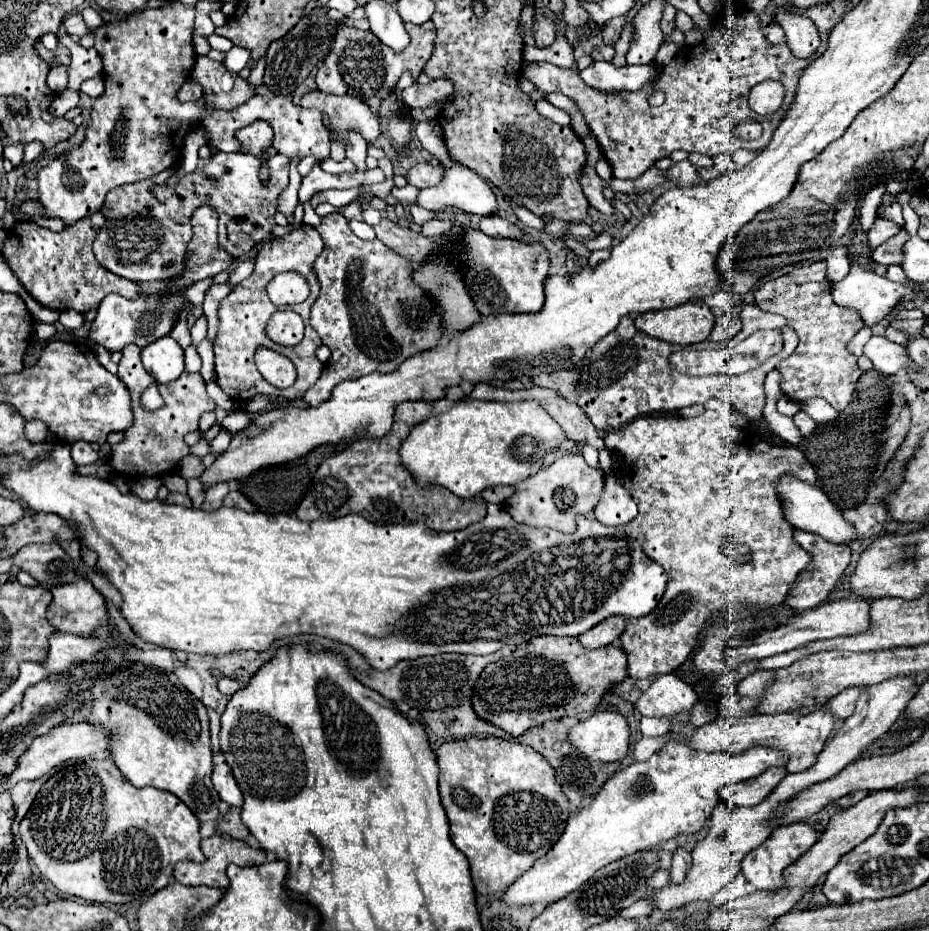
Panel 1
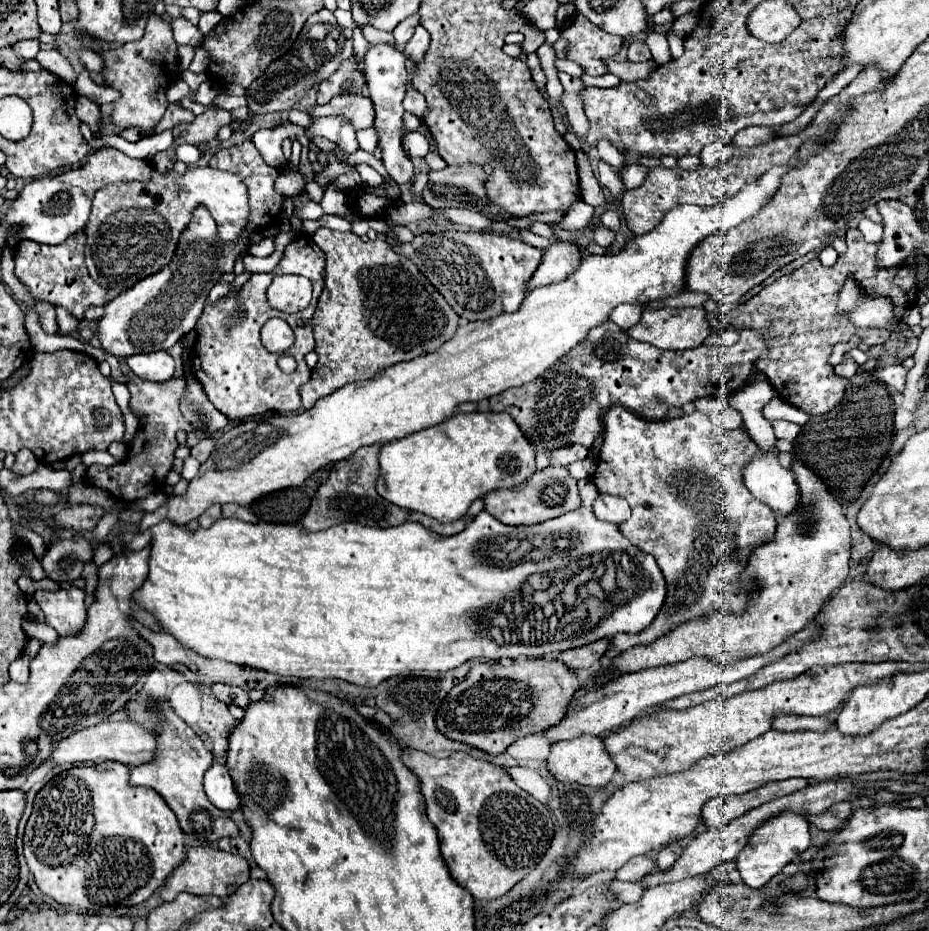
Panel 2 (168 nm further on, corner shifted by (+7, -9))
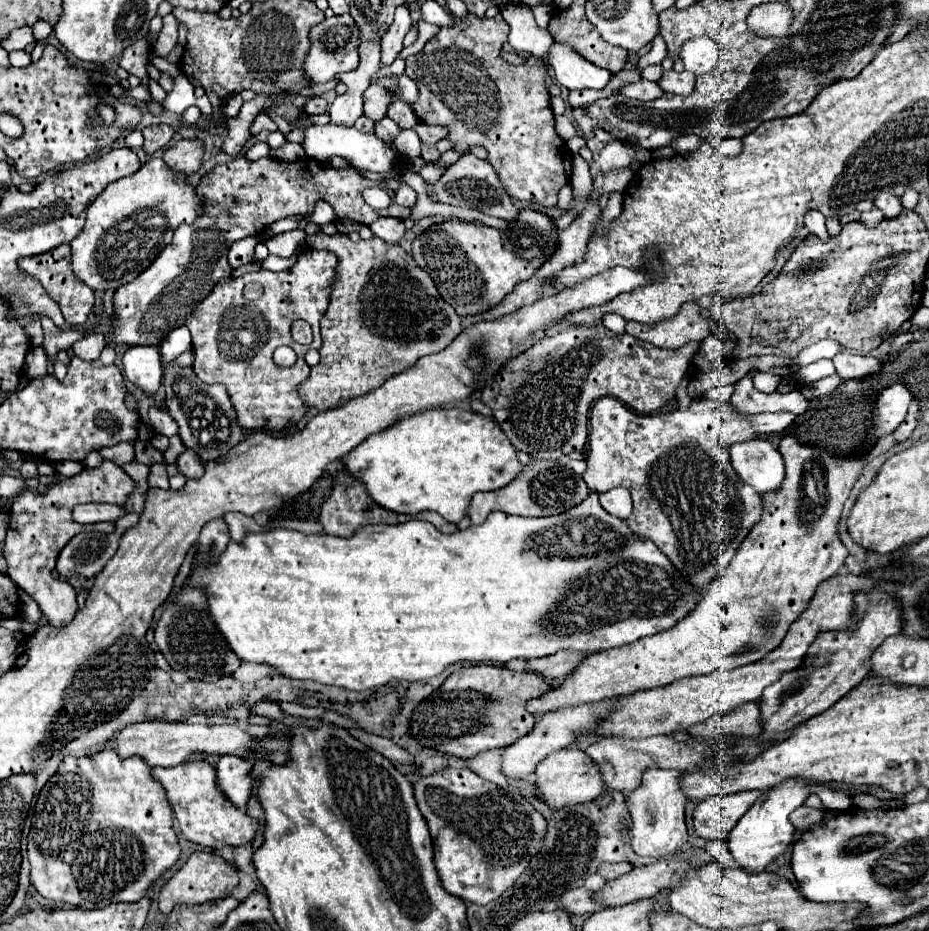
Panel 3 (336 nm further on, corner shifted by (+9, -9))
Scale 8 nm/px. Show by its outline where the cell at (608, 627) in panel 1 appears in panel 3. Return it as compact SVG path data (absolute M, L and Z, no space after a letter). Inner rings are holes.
M563 651L563 653L555 653L549 657L541 657L535 661L529 661L525 665L527 673L539 673L541 677L547 677L549 681L553 679L563 679L571 673L571 669L575 669L575 663L581 661L581 653L571 653L571 651Z

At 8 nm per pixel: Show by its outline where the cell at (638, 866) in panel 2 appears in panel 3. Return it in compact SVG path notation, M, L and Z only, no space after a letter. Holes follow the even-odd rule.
M603 863L603 865L599 865L597 873L599 873L603 879L611 881L611 879L617 879L617 877L625 875L629 869L631 869L631 863Z

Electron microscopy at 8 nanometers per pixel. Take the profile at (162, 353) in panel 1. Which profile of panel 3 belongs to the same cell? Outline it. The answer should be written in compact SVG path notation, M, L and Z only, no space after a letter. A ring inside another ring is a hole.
M129 347L123 355L125 377L147 397L153 397L161 385L163 365L157 347Z

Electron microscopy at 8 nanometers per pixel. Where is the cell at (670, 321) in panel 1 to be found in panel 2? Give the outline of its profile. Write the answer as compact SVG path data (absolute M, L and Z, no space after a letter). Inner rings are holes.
M645 309L639 323L627 329L631 337L637 341L645 341L659 349L693 349L703 345L703 341L711 335L711 325L707 323L705 309Z

